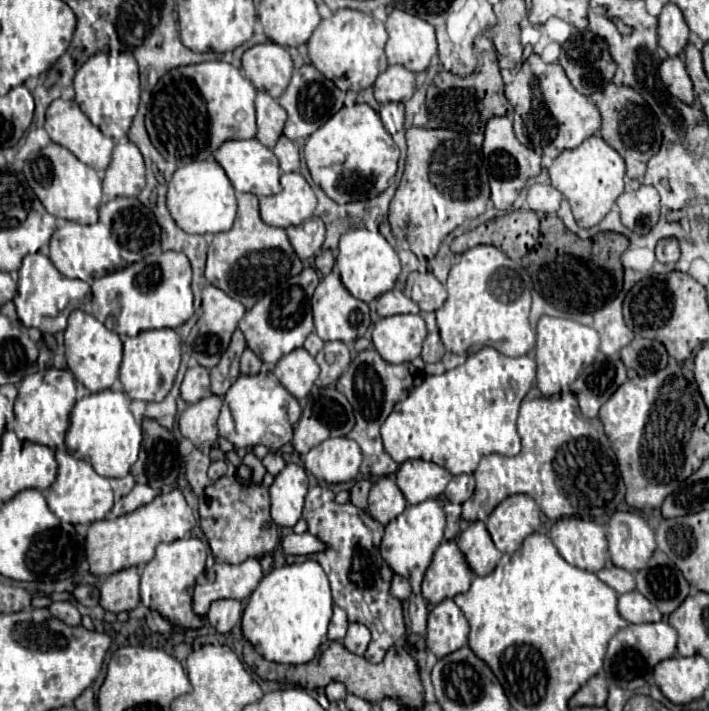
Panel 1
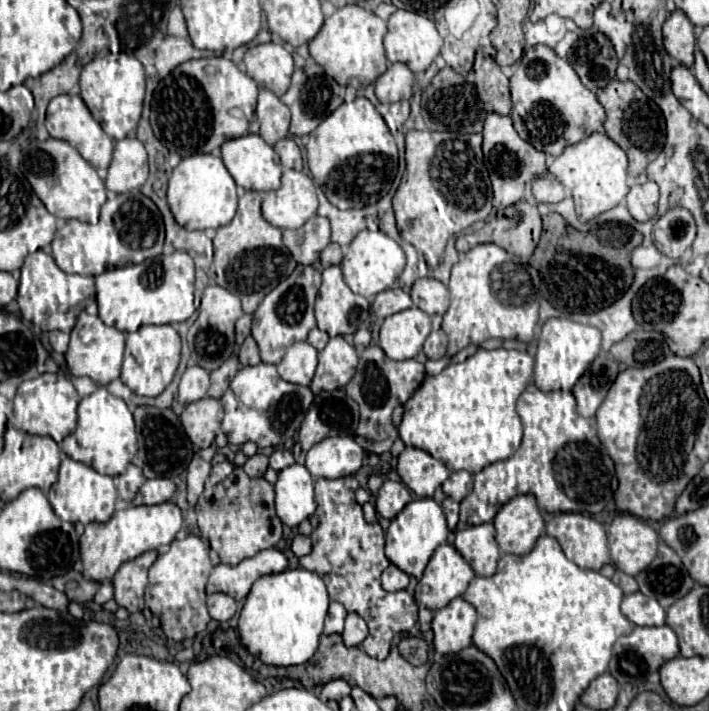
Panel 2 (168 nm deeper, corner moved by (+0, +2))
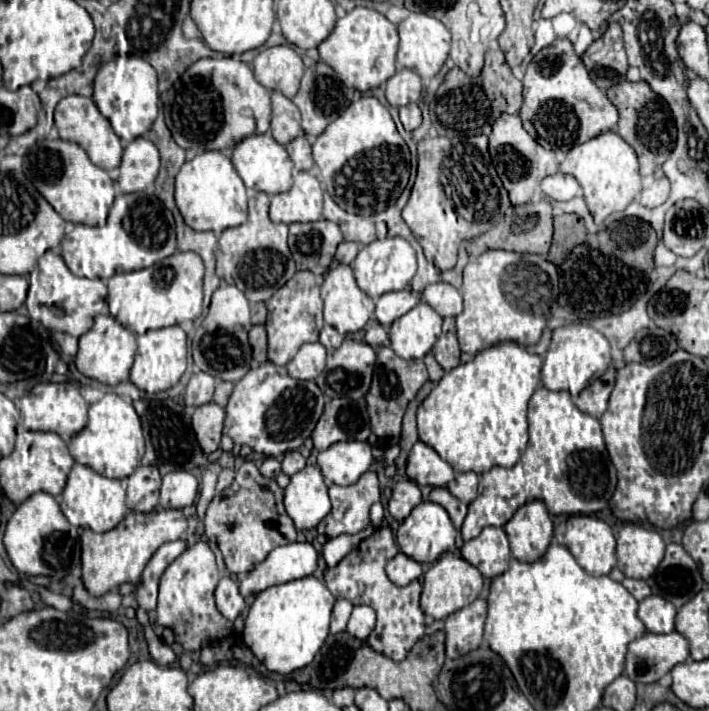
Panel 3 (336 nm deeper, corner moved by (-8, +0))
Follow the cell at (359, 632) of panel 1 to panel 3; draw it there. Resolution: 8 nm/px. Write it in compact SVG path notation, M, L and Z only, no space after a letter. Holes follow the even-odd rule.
M355 606L347 624L347 632L359 640L365 640L375 628L375 610L369 606Z

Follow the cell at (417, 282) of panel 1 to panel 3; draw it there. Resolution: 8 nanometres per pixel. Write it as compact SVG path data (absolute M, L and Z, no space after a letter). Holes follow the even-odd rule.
M447 282L429 284L421 294L421 302L427 302L443 318L457 316L463 310L463 300L459 290Z

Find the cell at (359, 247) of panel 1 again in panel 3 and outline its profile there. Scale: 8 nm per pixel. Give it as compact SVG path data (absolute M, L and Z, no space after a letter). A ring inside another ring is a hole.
M399 236L393 238L383 238L383 240L375 240L367 246L361 248L361 252L357 254L357 258L353 260L353 274L355 280L359 284L359 288L371 296L373 300L377 300L381 294L393 292L393 290L403 290L411 278L417 272L417 260L415 260L415 250L411 248L411 244Z

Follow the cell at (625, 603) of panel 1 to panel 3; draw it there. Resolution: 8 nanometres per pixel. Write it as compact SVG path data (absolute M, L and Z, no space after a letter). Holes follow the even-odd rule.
M649 596L641 600L637 616L645 624L645 628L655 634L669 634L675 628L675 606L659 596Z

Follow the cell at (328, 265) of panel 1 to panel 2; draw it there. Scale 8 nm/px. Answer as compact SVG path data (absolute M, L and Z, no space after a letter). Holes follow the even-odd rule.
M329 244L323 252L321 252L321 266L327 268L327 266L333 266L333 264L341 264L343 260L343 252L341 252L341 246L339 244Z

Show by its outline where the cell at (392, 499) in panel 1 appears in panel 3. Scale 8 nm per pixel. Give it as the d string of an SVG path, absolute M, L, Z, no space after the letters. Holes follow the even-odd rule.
M401 480L395 484L393 494L389 498L389 514L395 520L405 520L409 512L421 504L421 490L413 480Z

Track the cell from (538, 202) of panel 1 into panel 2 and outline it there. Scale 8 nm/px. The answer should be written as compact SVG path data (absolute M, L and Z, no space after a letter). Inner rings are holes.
M547 174L533 182L533 196L537 202L561 202L567 196L567 192L557 178Z

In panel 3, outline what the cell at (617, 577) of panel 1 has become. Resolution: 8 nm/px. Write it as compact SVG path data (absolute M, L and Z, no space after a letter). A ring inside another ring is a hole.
M625 578L623 580L623 586L637 598L637 600L643 600L643 598L647 598L649 594L651 594L651 590L649 590L649 586L647 586L647 582L645 580L635 580L635 578Z

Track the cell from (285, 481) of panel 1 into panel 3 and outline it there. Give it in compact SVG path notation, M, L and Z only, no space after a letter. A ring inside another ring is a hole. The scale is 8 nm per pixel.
M305 466L285 488L285 510L297 530L315 528L331 510L327 486L317 466Z

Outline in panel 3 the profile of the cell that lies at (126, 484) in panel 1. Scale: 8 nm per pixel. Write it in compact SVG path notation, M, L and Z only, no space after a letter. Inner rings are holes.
M139 466L127 484L127 506L135 512L151 512L157 506L161 476L155 466Z

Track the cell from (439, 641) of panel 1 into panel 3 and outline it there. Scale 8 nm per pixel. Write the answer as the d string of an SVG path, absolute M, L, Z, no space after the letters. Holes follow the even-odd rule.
M477 598L473 604L445 618L447 658L459 658L481 646L485 616L487 602L483 598Z

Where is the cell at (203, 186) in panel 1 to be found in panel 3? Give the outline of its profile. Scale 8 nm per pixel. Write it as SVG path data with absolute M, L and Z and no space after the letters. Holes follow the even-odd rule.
M203 152L181 166L175 180L175 202L193 230L221 234L247 220L247 188L223 152Z

